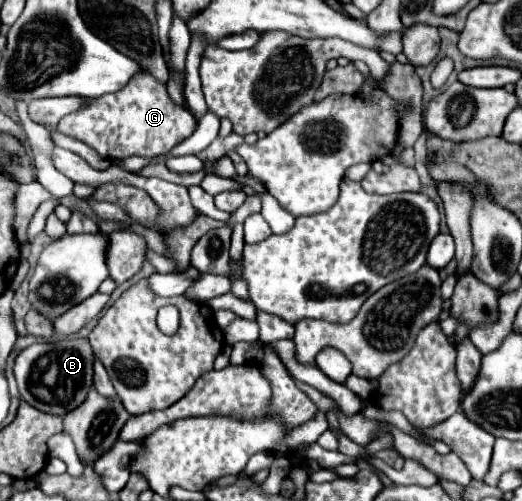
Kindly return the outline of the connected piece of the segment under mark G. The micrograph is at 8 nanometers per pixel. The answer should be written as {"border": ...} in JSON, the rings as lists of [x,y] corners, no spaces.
{"border":[[[145,72],[135,74],[135,78],[131,78],[131,82],[115,94],[105,94],[103,98],[83,98],[83,106],[79,106],[75,114],[61,118],[57,124],[59,132],[85,142],[103,158],[165,154],[189,138],[195,128],[193,114],[183,114],[183,108],[169,100],[166,85]]]}

